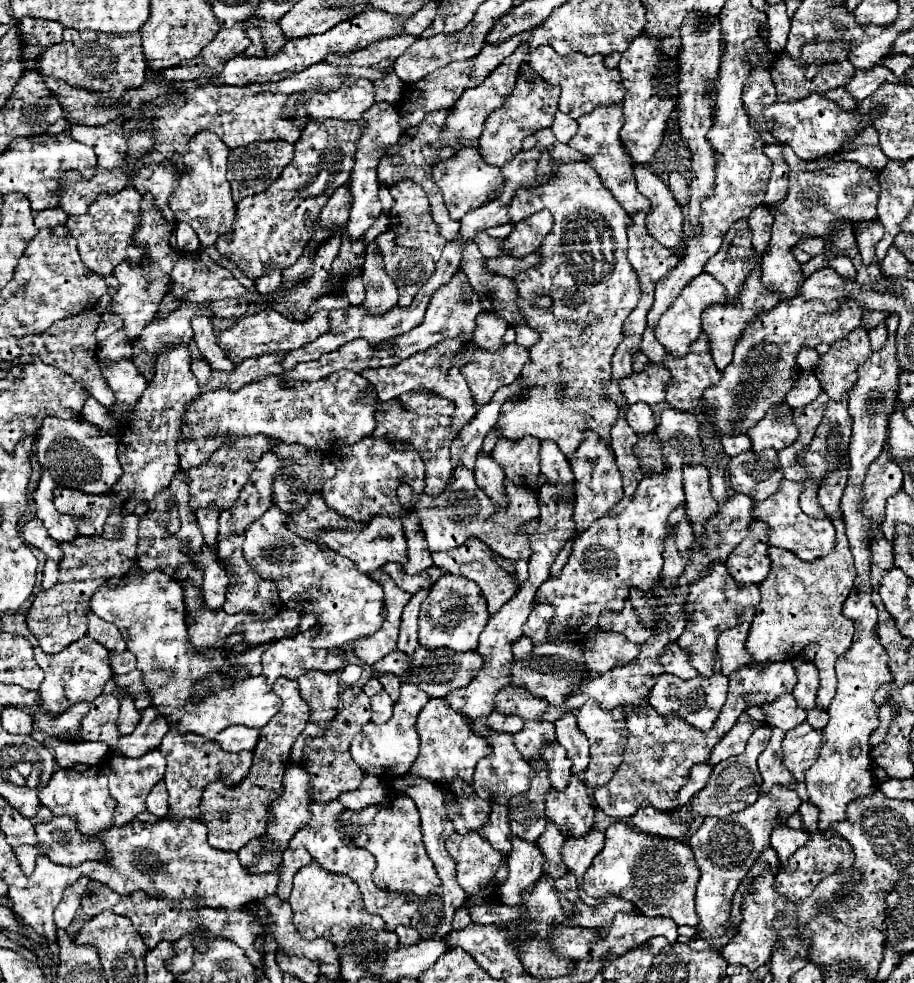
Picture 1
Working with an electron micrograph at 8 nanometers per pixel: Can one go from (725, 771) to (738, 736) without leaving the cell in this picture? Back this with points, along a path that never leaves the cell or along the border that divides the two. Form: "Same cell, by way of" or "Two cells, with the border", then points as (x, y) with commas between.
Two cells, with the border (713, 767), (722, 760), (743, 754), (750, 736), (760, 726), (765, 726), (766, 724)

